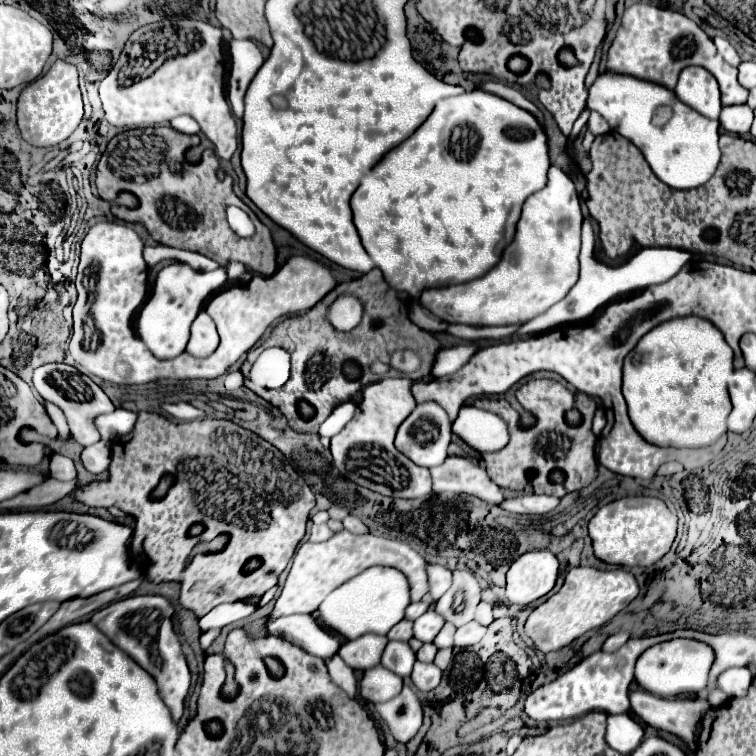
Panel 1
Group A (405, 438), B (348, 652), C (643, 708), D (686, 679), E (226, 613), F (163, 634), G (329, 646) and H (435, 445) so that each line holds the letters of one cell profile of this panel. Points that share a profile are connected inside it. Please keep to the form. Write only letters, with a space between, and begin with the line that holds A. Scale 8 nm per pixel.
A H
B
C
D
E
F
G

